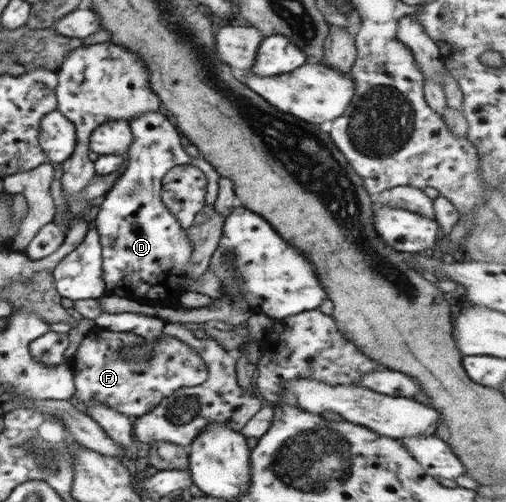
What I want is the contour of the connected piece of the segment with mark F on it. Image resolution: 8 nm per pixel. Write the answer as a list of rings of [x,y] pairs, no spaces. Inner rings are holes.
[[[95,325],[89,330],[71,360],[76,397],[80,407],[105,403],[127,418],[139,418],[151,411],[183,387],[202,385],[208,378],[208,368],[201,356],[183,341],[163,334],[152,347],[151,359],[131,363],[121,357],[122,351],[132,345],[142,345],[146,339],[133,332],[109,331]]]

